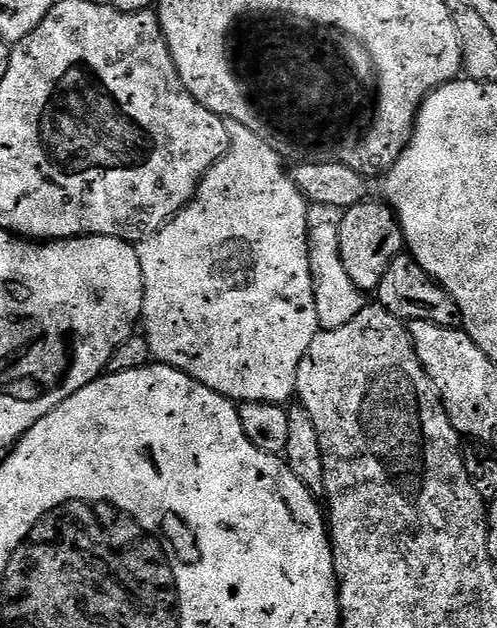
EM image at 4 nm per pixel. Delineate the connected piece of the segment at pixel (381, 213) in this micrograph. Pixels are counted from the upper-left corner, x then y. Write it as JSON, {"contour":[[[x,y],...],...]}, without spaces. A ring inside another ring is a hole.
{"contour":[[[366,200],[348,207],[336,223],[339,232],[339,256],[343,256],[343,268],[355,288],[366,292],[375,292],[379,288],[379,280],[383,280],[383,272],[387,272],[387,264],[395,260],[398,254],[406,249],[405,237],[401,231],[401,223],[389,203],[384,200]]]}

